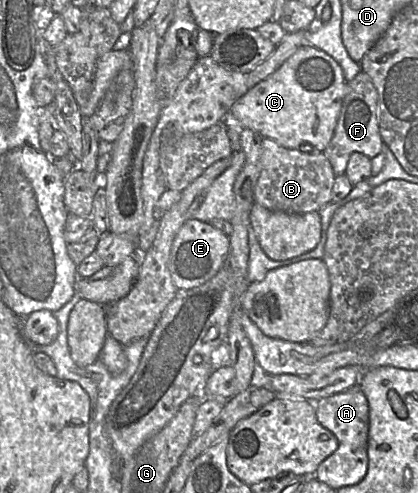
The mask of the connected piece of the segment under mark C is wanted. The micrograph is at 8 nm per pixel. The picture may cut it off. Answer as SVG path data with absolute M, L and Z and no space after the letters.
M304 45L272 75L239 98L231 107L229 118L240 128L249 128L284 148L299 149L304 153L312 153L314 150L323 152L333 137L346 93L347 81L340 65L324 51Z

